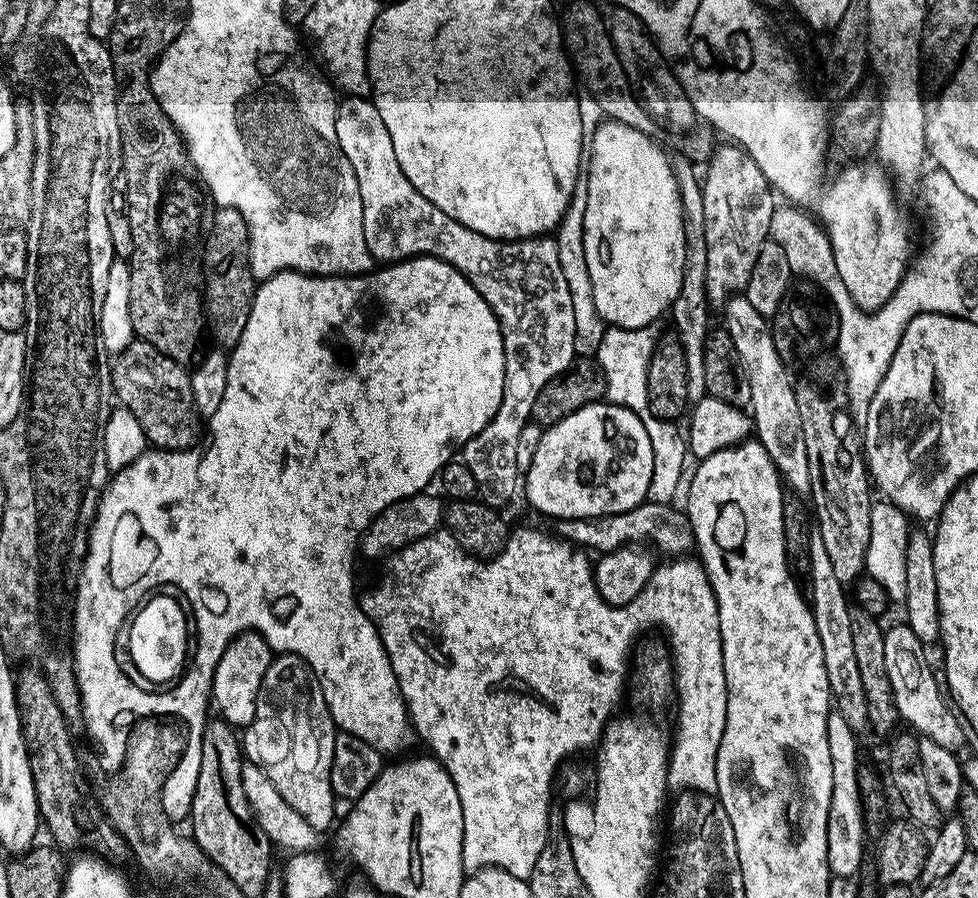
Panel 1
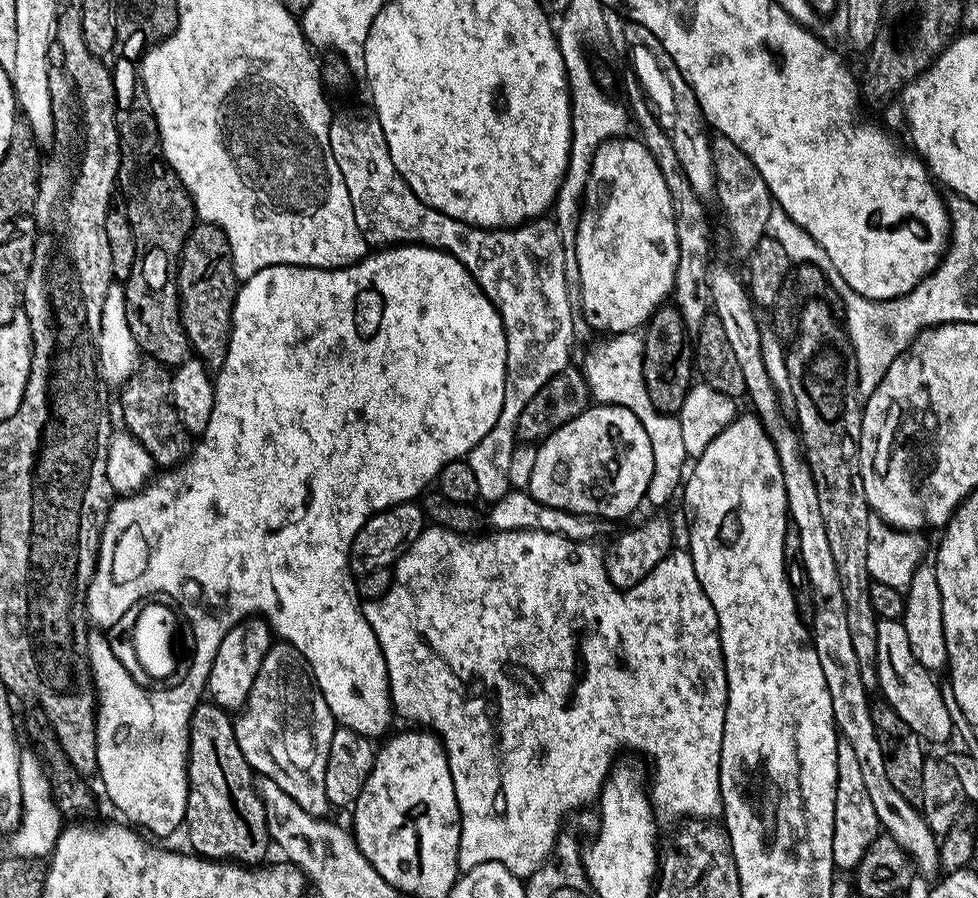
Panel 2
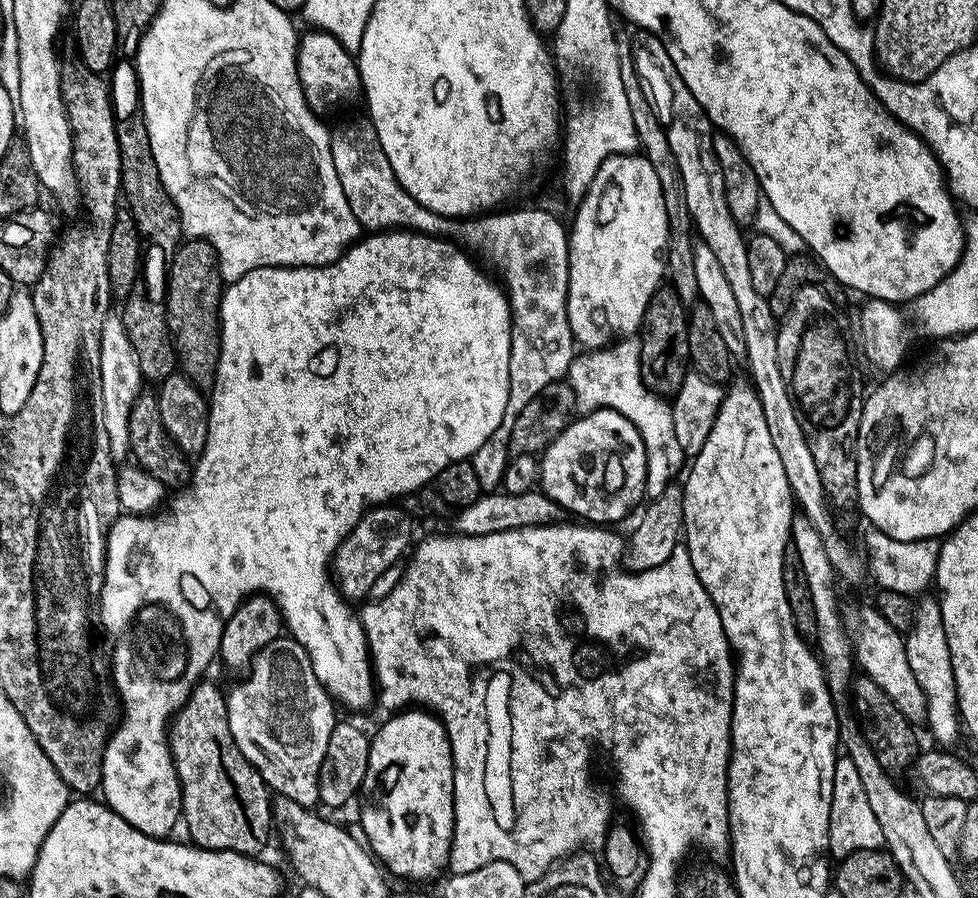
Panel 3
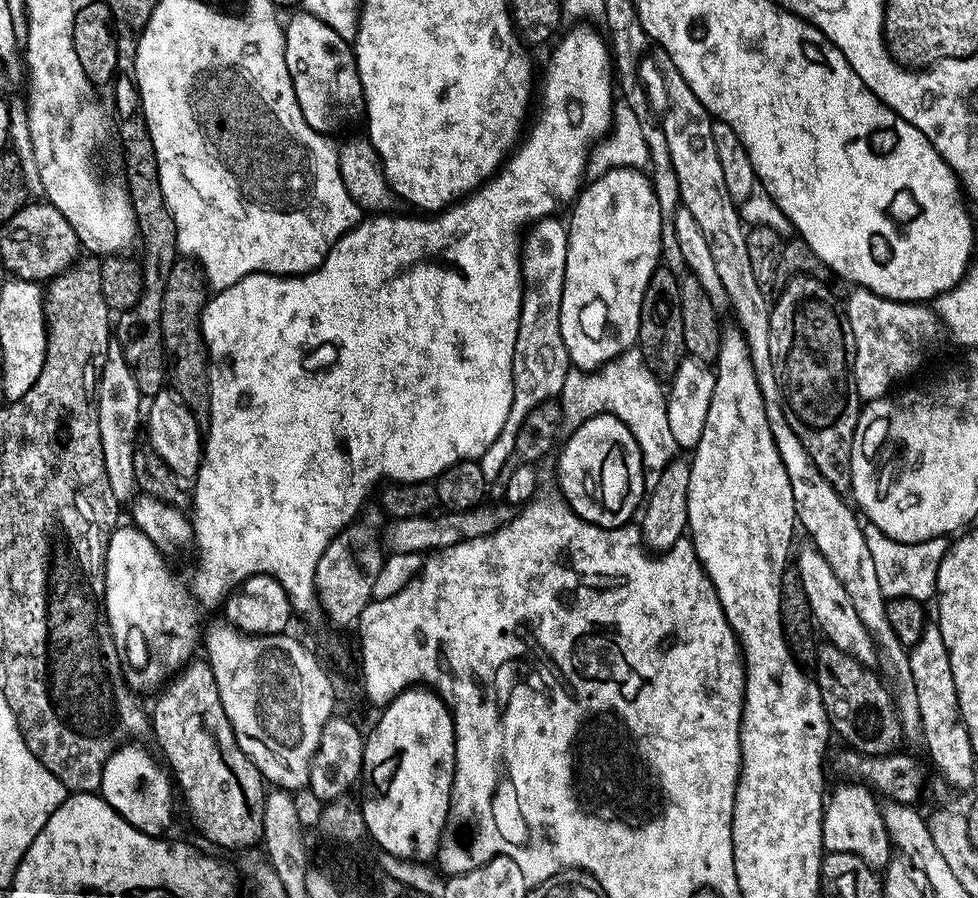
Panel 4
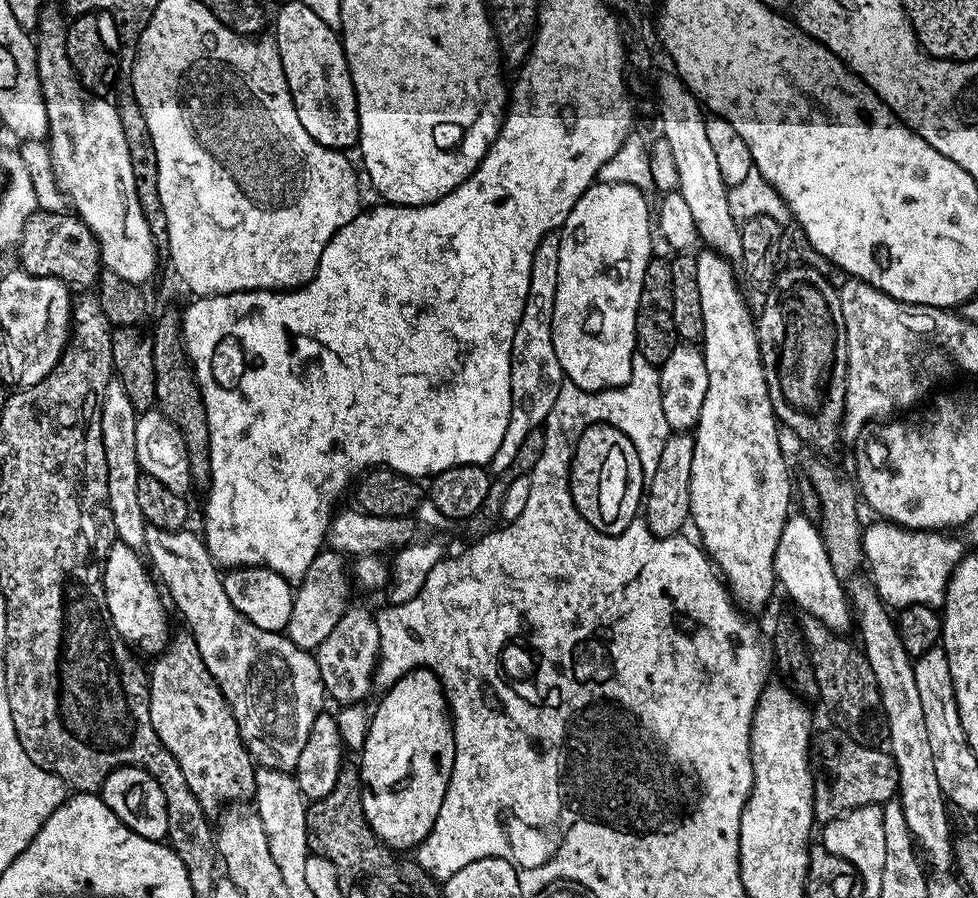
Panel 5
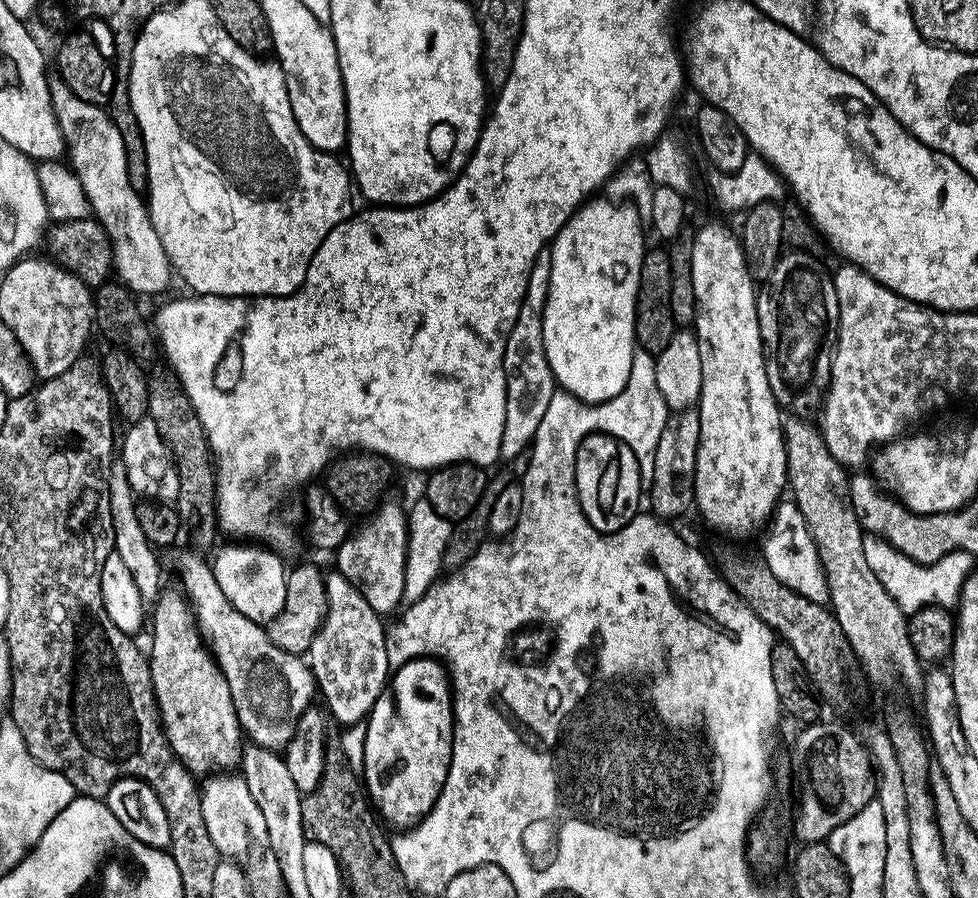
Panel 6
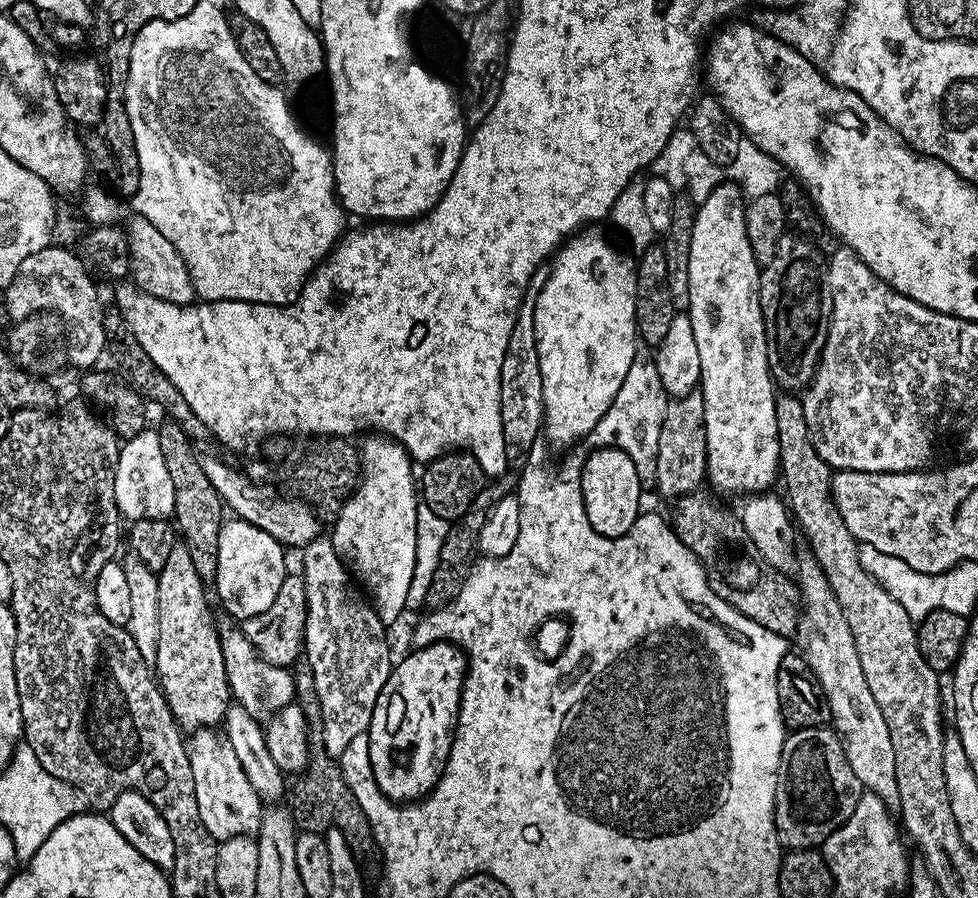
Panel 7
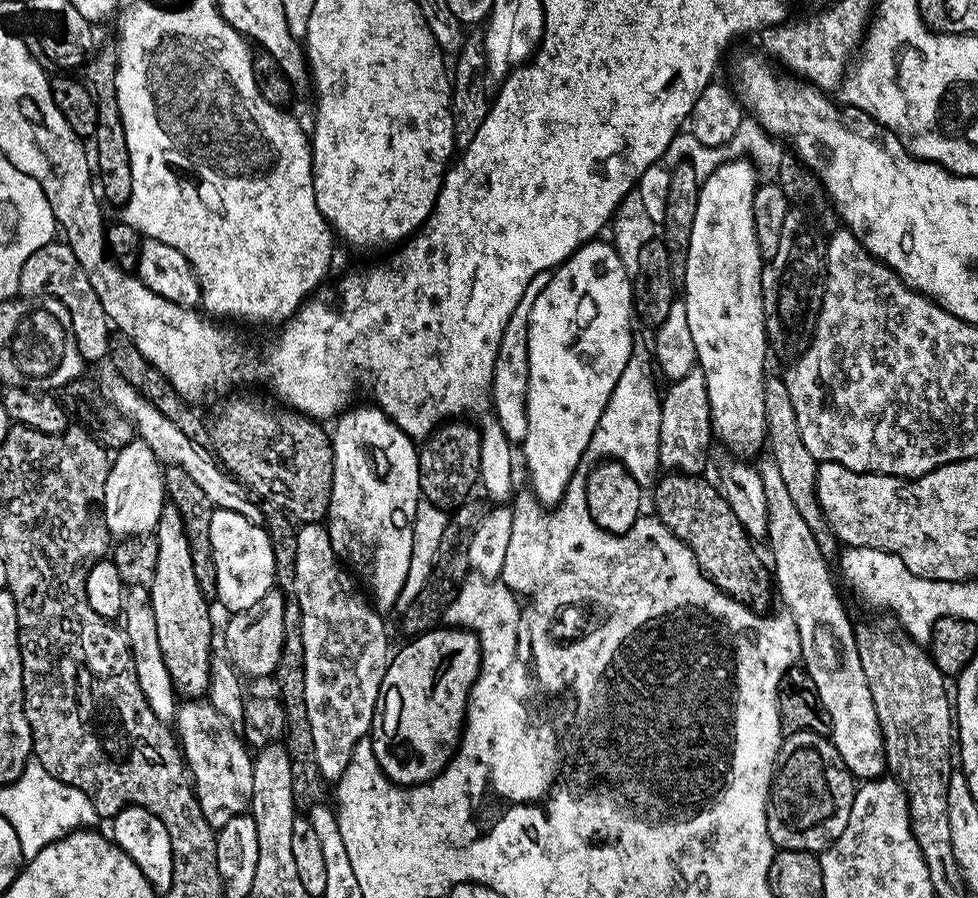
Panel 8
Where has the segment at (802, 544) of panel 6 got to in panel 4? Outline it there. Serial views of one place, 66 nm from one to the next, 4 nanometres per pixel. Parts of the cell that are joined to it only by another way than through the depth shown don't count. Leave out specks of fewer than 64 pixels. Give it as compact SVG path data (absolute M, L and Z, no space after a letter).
M805 544L798 552L798 560L795 559L795 567L800 576L800 584L810 604L813 621L823 634L823 637L842 650L855 657L868 667L875 667L879 663L878 647L867 628L862 624L860 617L856 615L852 601L848 597L843 585L828 566L819 550L812 544Z

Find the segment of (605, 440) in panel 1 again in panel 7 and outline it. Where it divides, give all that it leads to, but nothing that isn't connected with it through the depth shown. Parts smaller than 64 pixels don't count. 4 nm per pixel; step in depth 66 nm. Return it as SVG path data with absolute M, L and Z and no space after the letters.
M597 448L590 452L585 460L581 474L582 490L580 499L586 506L586 518L590 518L590 526L603 536L618 538L634 526L634 522L642 515L638 473L630 456L618 448Z

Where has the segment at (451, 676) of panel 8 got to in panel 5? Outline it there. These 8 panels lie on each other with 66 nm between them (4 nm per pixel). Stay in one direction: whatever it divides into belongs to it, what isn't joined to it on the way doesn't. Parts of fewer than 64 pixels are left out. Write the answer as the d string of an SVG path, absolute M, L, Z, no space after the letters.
M413 668L401 676L404 677L394 681L392 689L381 698L368 724L368 733L364 736L364 753L358 763L358 783L364 813L377 838L393 850L412 850L427 838L438 818L448 780L452 776L456 743L450 709L440 679L429 668Z

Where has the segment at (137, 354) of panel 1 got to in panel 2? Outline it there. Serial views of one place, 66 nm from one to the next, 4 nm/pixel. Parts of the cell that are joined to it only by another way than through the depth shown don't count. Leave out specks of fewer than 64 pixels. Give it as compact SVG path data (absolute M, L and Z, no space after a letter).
M155 362L141 363L136 375L130 377L119 391L120 408L124 411L123 427L152 456L153 465L167 470L183 464L192 455L193 437L182 426L176 408L172 404L172 377L165 365Z

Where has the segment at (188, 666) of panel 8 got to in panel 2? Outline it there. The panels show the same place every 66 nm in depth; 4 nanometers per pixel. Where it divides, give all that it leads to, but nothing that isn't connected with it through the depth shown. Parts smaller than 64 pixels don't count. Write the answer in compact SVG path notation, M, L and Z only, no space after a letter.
M201 702L188 722L188 805L184 815L191 851L210 860L256 866L270 849L268 815L256 790L256 776L236 741L233 717L213 702Z

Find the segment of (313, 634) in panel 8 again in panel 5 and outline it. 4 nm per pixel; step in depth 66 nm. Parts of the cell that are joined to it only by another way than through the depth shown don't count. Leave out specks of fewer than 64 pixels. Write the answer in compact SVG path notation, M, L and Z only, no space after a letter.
M356 606L349 607L314 652L325 693L342 704L360 701L370 688L370 676L377 669L379 652L380 635L375 617Z

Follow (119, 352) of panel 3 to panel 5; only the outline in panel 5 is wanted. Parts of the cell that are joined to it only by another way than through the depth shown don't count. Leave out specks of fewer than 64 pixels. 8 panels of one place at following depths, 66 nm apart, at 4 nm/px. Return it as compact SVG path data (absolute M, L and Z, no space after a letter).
M119 378L108 381L104 391L102 410L102 446L106 450L106 474L108 475L108 505L112 515L112 525L116 531L116 540L125 544L129 550L143 549L146 542L146 530L150 526L138 506L138 482L142 475L142 462L134 446L137 411Z

